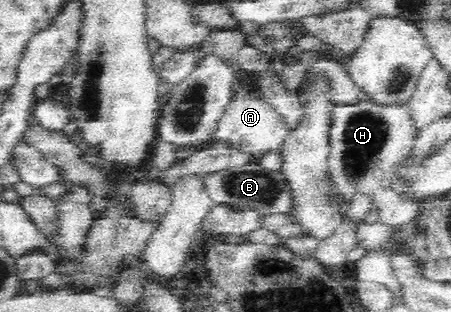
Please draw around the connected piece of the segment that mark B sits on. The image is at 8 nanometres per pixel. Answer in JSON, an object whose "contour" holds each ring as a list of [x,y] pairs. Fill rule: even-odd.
{"contour":[[[251,163],[230,170],[212,172],[205,176],[204,183],[210,193],[213,203],[226,202],[235,208],[252,208],[264,215],[289,214],[297,210],[295,199],[292,197],[292,188],[287,177],[280,172],[269,172],[262,169],[259,164]]]}

